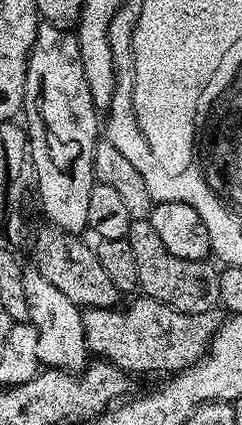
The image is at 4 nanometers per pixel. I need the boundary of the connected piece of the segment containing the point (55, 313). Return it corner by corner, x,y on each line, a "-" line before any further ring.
29,266
23,274
23,294
27,294
28,323
35,326
39,334
38,361
49,370
77,370
86,363
87,349
81,322
82,309
63,294
52,282
47,282
37,273
36,268

